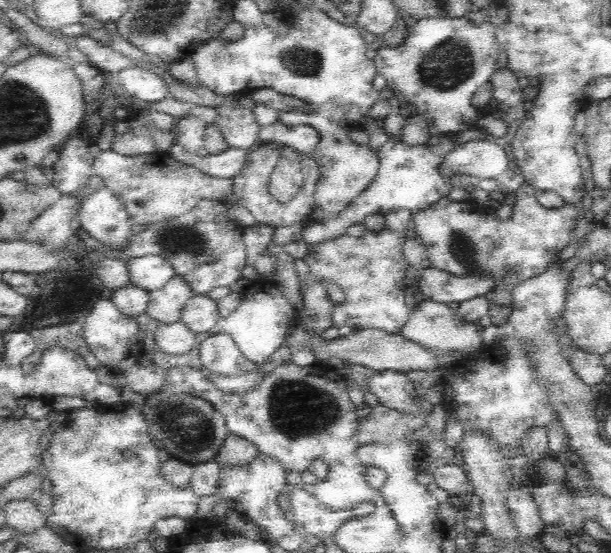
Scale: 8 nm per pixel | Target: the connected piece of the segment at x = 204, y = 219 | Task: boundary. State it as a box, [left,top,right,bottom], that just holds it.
[123,200,247,295]

